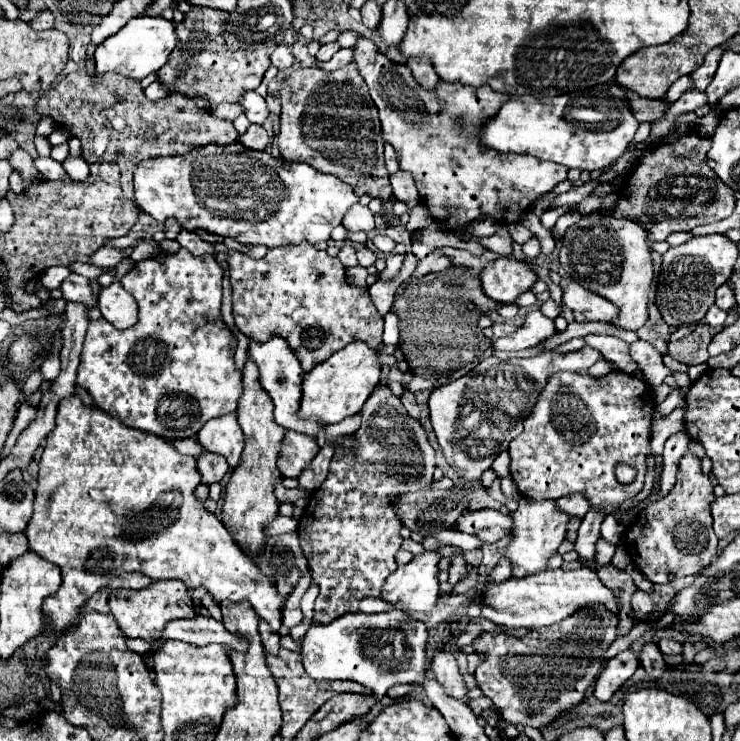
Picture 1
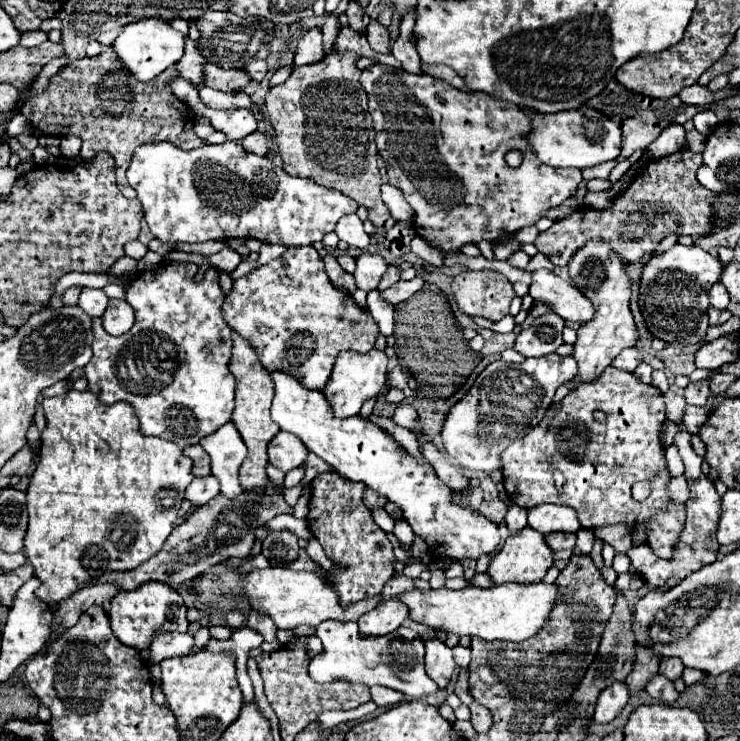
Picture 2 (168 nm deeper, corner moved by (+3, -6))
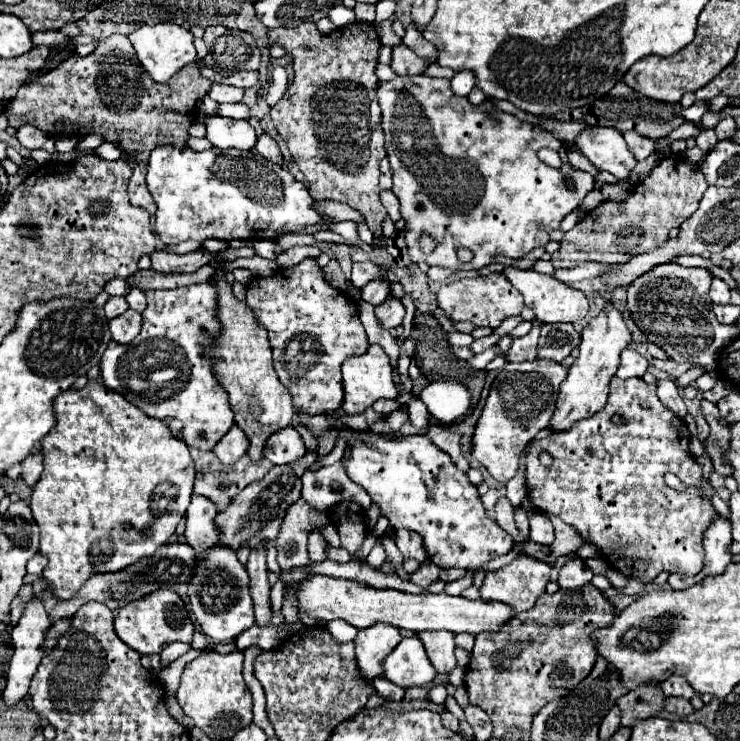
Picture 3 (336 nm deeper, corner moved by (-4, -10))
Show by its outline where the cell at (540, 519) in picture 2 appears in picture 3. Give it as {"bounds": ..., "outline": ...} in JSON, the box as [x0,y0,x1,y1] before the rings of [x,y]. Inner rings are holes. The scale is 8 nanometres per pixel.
{"bounds":[530,513,554,545],"outline":[[[540,513],[530,517],[530,539],[534,543],[540,543],[540,545],[550,545],[554,541],[552,523]]]}

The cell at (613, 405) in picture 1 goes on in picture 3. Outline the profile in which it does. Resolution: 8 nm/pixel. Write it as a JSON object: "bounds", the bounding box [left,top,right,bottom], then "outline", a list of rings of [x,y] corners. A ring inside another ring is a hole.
{"bounds":[526,377,716,583],"outline":[[[614,377],[608,393],[608,403],[600,413],[592,415],[590,419],[578,421],[568,431],[552,433],[546,439],[530,443],[530,453],[526,459],[528,499],[534,503],[536,509],[552,513],[570,527],[574,527],[584,543],[594,545],[600,551],[600,557],[626,577],[636,577],[648,583],[662,571],[696,575],[704,567],[702,535],[706,527],[714,521],[716,509],[712,501],[702,495],[702,467],[692,457],[688,445],[690,431],[684,419],[662,405],[656,395],[654,383],[644,383],[642,379]],[[640,401],[648,401],[650,409],[640,407]],[[616,413],[622,415],[622,425],[614,425],[610,421]],[[544,451],[550,453],[554,459],[550,467],[542,465],[538,459]],[[664,473],[674,473],[686,485],[686,489],[670,489],[664,483]]]}

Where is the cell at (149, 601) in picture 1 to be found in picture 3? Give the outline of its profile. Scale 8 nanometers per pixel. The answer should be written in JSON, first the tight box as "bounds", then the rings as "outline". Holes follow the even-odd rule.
{"bounds":[114,589,194,655],"outline":[[[158,589],[154,595],[146,595],[134,603],[128,603],[118,611],[118,617],[114,619],[116,635],[134,651],[140,651],[140,655],[152,655],[160,653],[168,643],[182,641],[190,643],[194,625],[190,621],[190,615],[186,611],[186,605],[172,589]]]}

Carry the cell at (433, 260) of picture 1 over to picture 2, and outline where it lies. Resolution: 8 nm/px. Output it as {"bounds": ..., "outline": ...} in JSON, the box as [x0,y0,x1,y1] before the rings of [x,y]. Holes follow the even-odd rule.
{"bounds":[381,275,427,305],"outline":[[[417,275],[417,277],[413,277],[413,279],[409,279],[409,281],[397,281],[395,285],[391,285],[389,289],[385,289],[385,291],[381,291],[381,295],[383,295],[383,299],[387,299],[391,305],[397,305],[397,303],[401,303],[401,301],[407,301],[413,293],[417,293],[423,285],[425,285],[427,281],[425,281],[425,277],[423,275]]]}

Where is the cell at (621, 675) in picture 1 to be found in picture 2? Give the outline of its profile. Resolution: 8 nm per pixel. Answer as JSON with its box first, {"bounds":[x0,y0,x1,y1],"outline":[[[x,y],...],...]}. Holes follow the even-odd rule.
{"bounds":[593,683,629,723],"outline":[[[613,683],[611,687],[605,687],[599,693],[593,719],[599,723],[613,721],[621,713],[627,701],[629,701],[629,689],[625,683]]]}

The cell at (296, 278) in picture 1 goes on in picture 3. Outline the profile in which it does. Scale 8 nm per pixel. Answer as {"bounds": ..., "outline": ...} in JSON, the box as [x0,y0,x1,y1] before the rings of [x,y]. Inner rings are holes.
{"bounds":[246,259,370,415],"outline":[[[304,259],[300,265],[290,269],[278,269],[270,277],[252,279],[246,291],[246,303],[256,313],[258,321],[268,329],[268,339],[274,353],[274,369],[282,385],[292,395],[294,411],[306,411],[310,415],[330,415],[338,411],[344,399],[340,365],[350,357],[366,353],[370,345],[358,317],[358,305],[324,281],[322,269],[314,259]]]}

